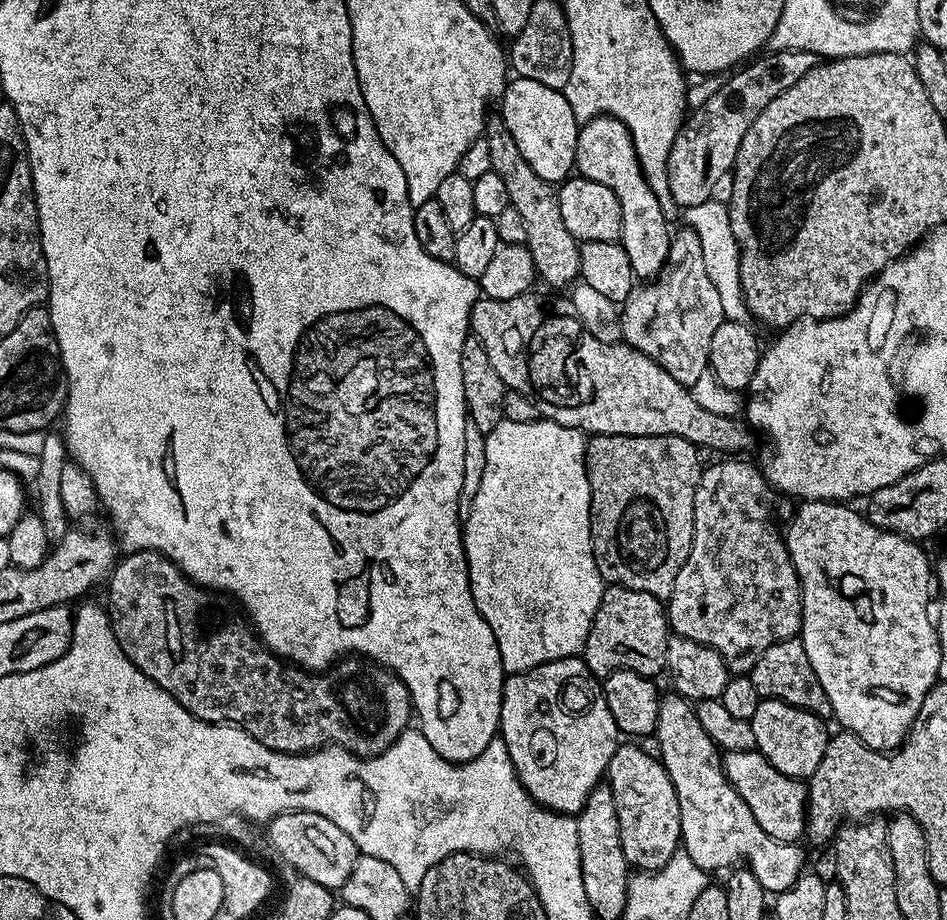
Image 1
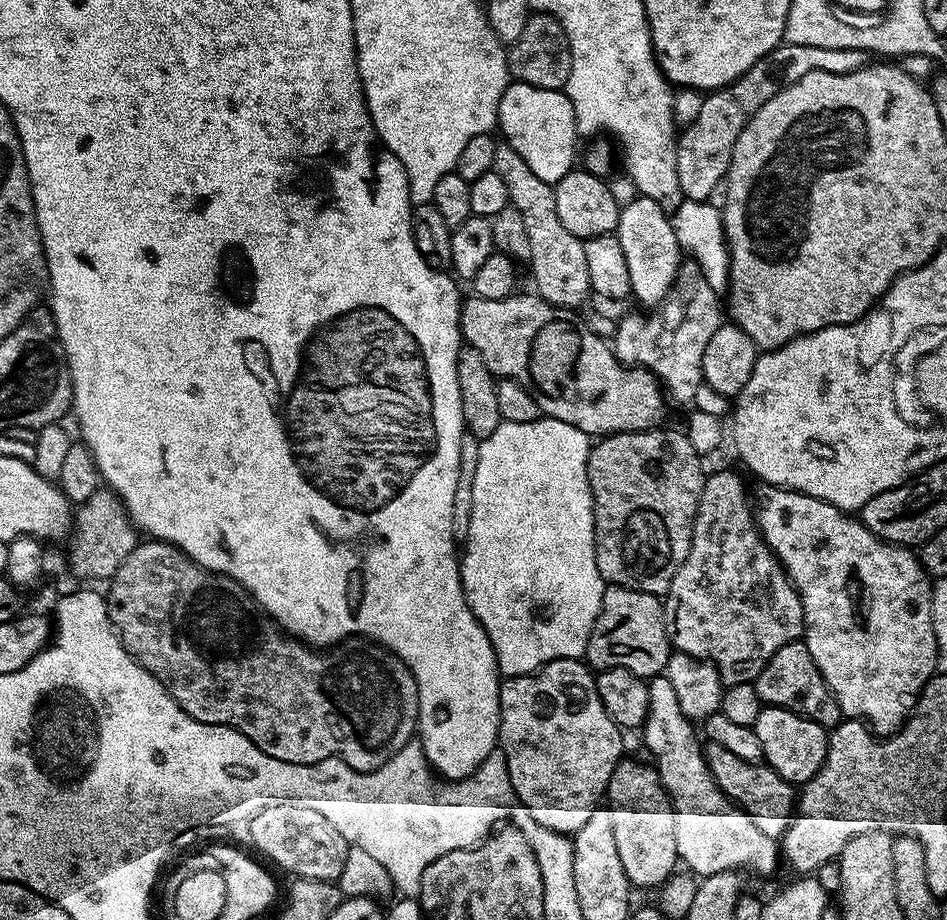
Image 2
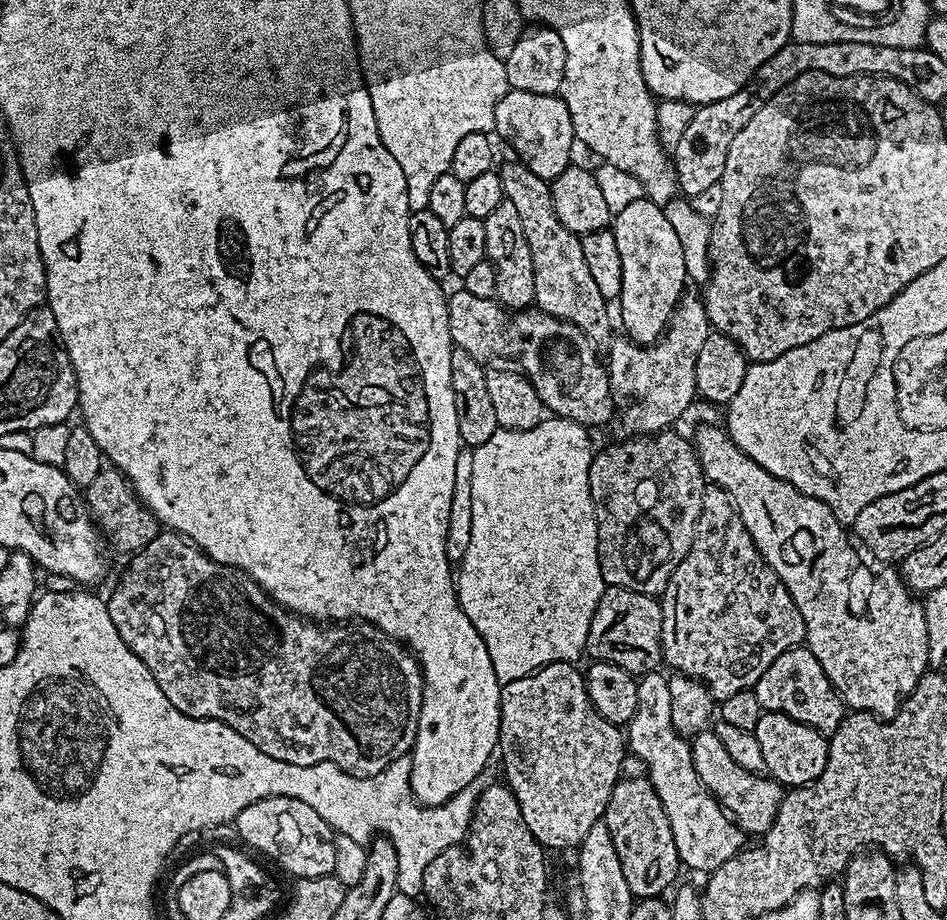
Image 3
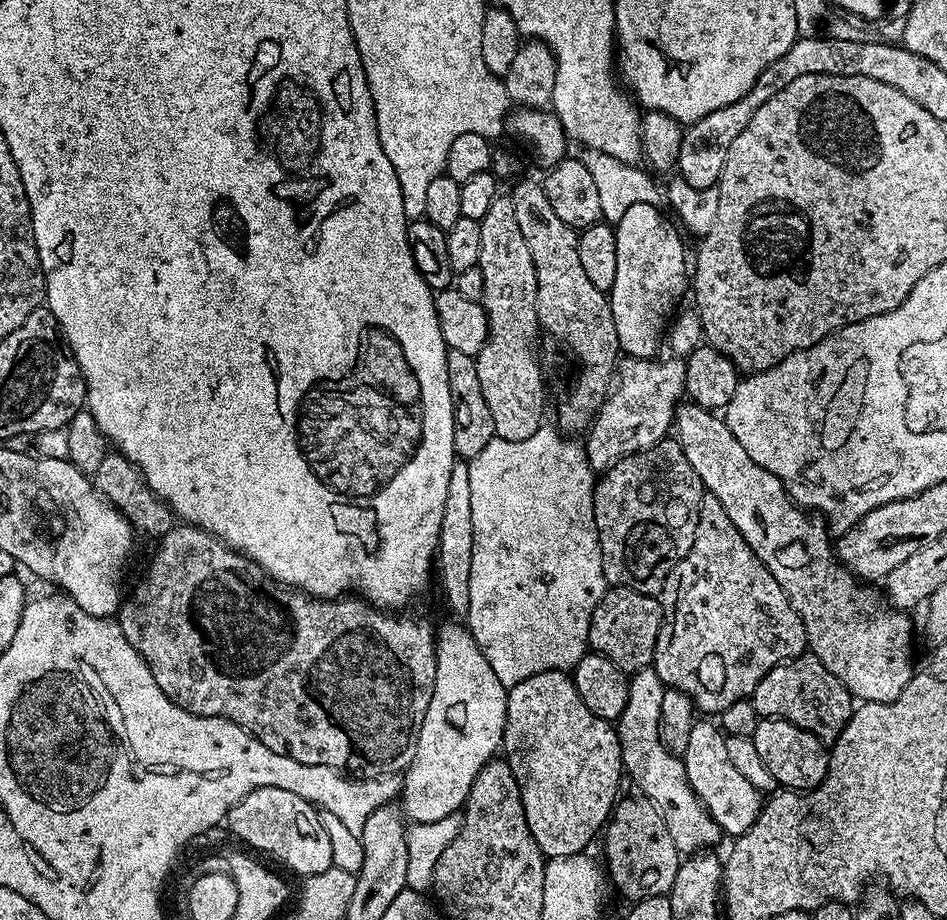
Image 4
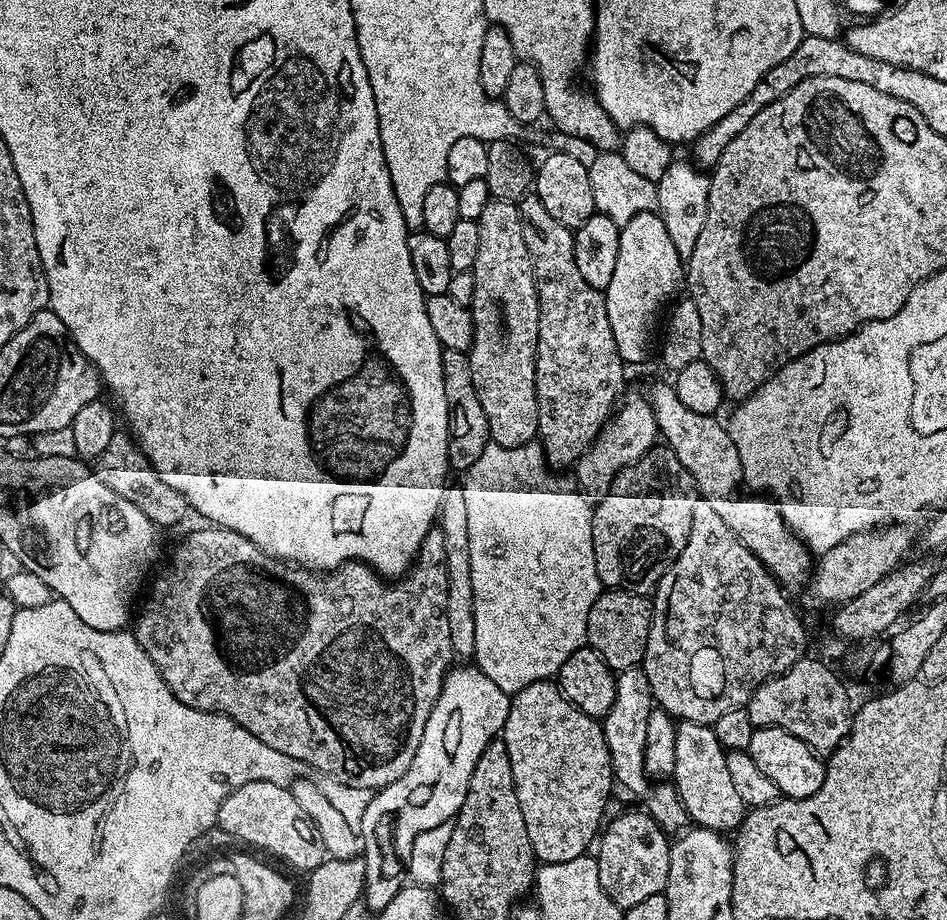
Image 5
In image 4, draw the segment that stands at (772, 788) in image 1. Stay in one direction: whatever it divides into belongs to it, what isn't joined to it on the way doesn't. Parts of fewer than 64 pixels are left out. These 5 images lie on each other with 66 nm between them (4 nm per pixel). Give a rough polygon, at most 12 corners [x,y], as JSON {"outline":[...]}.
{"outline":[[711,719],[682,745],[686,778],[725,837],[746,834],[759,790]]}

